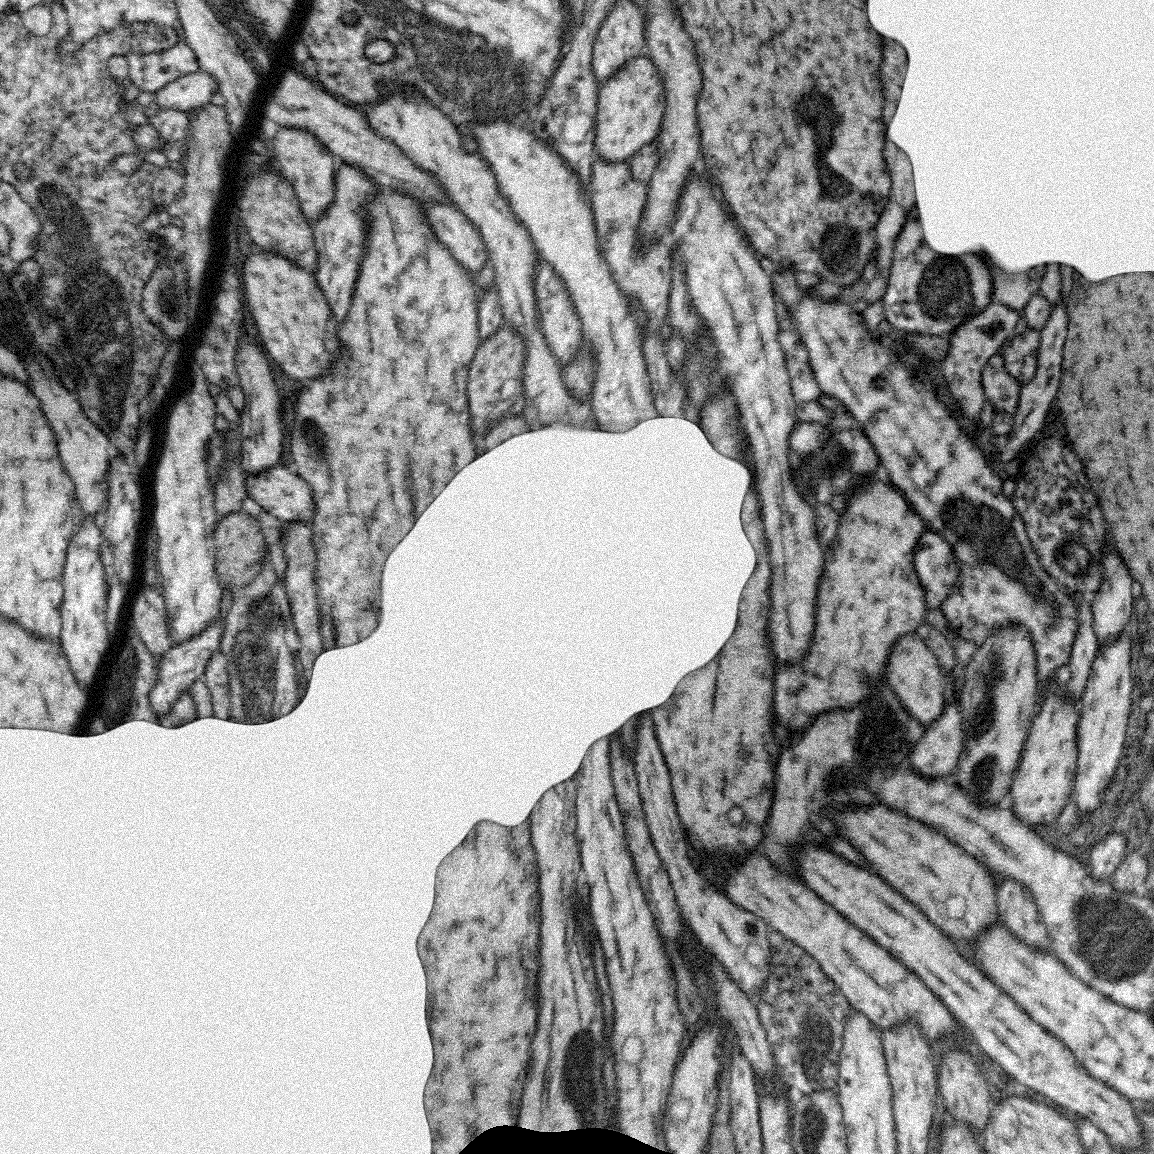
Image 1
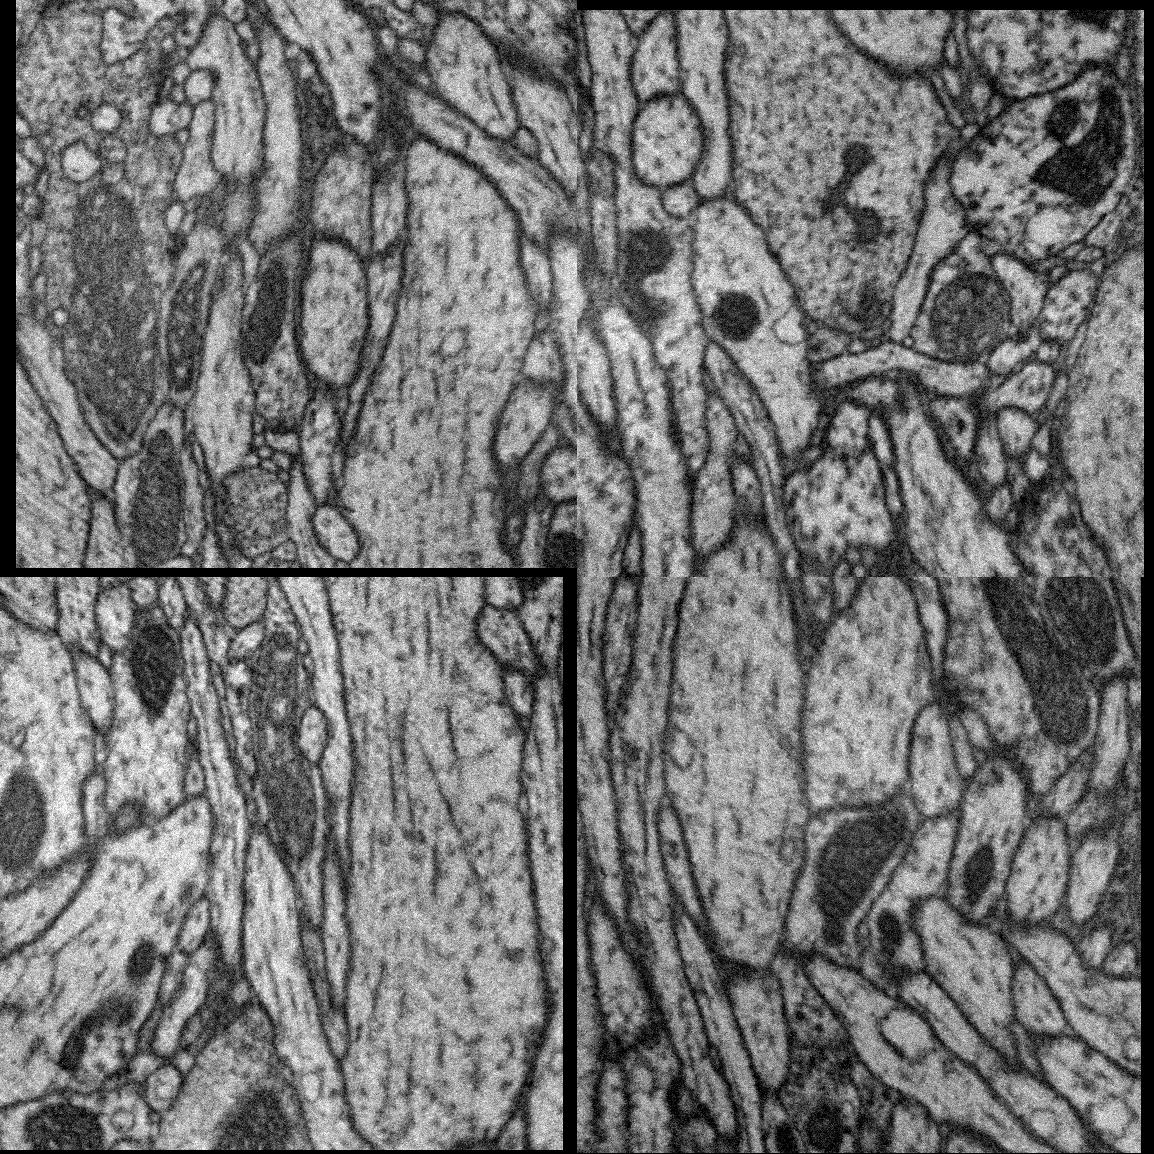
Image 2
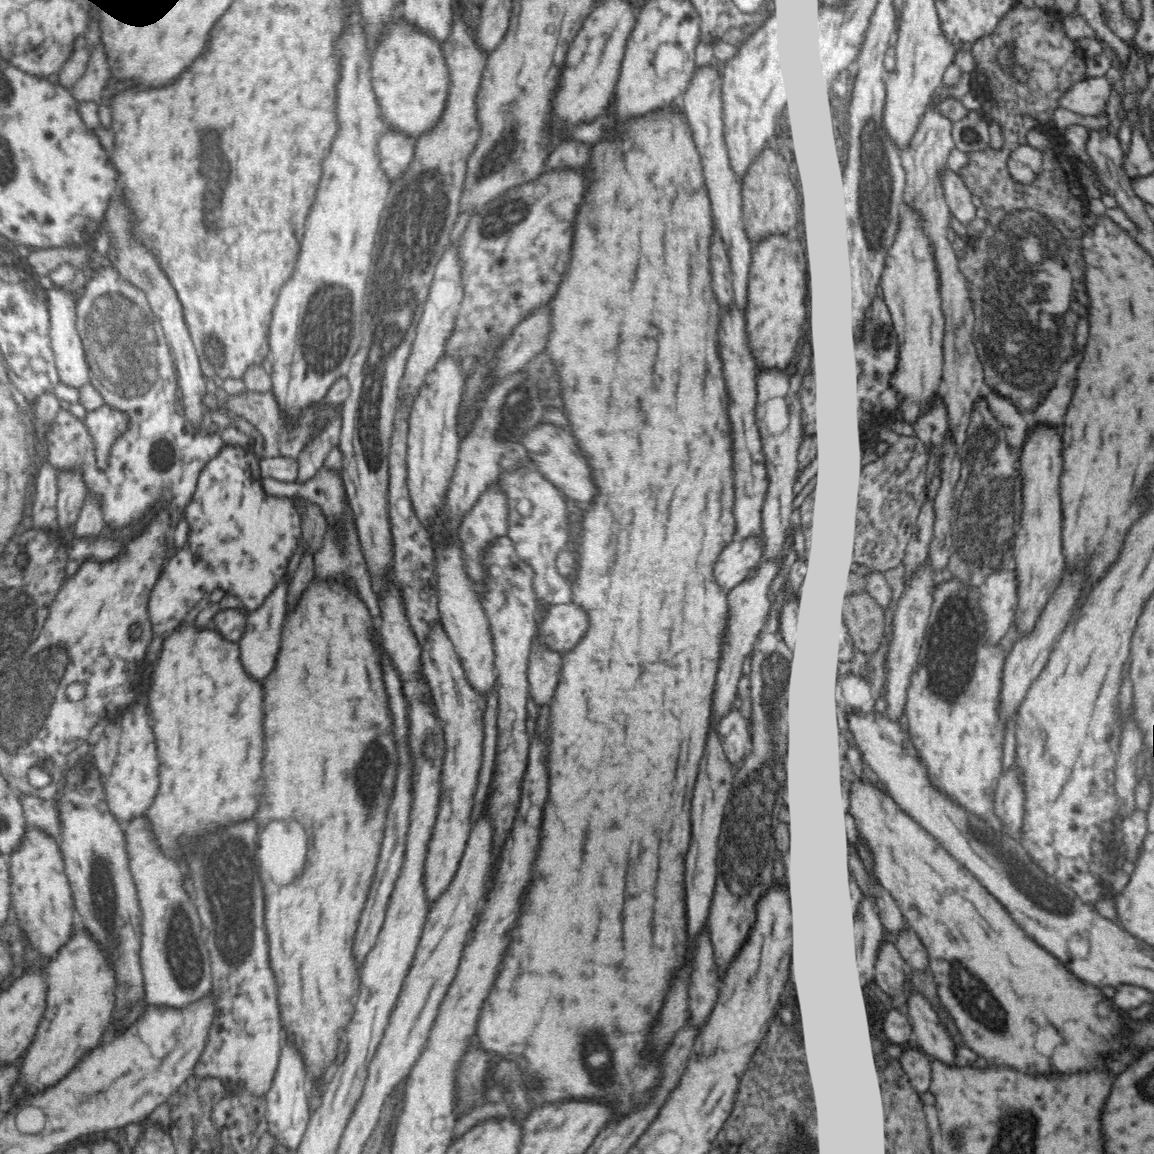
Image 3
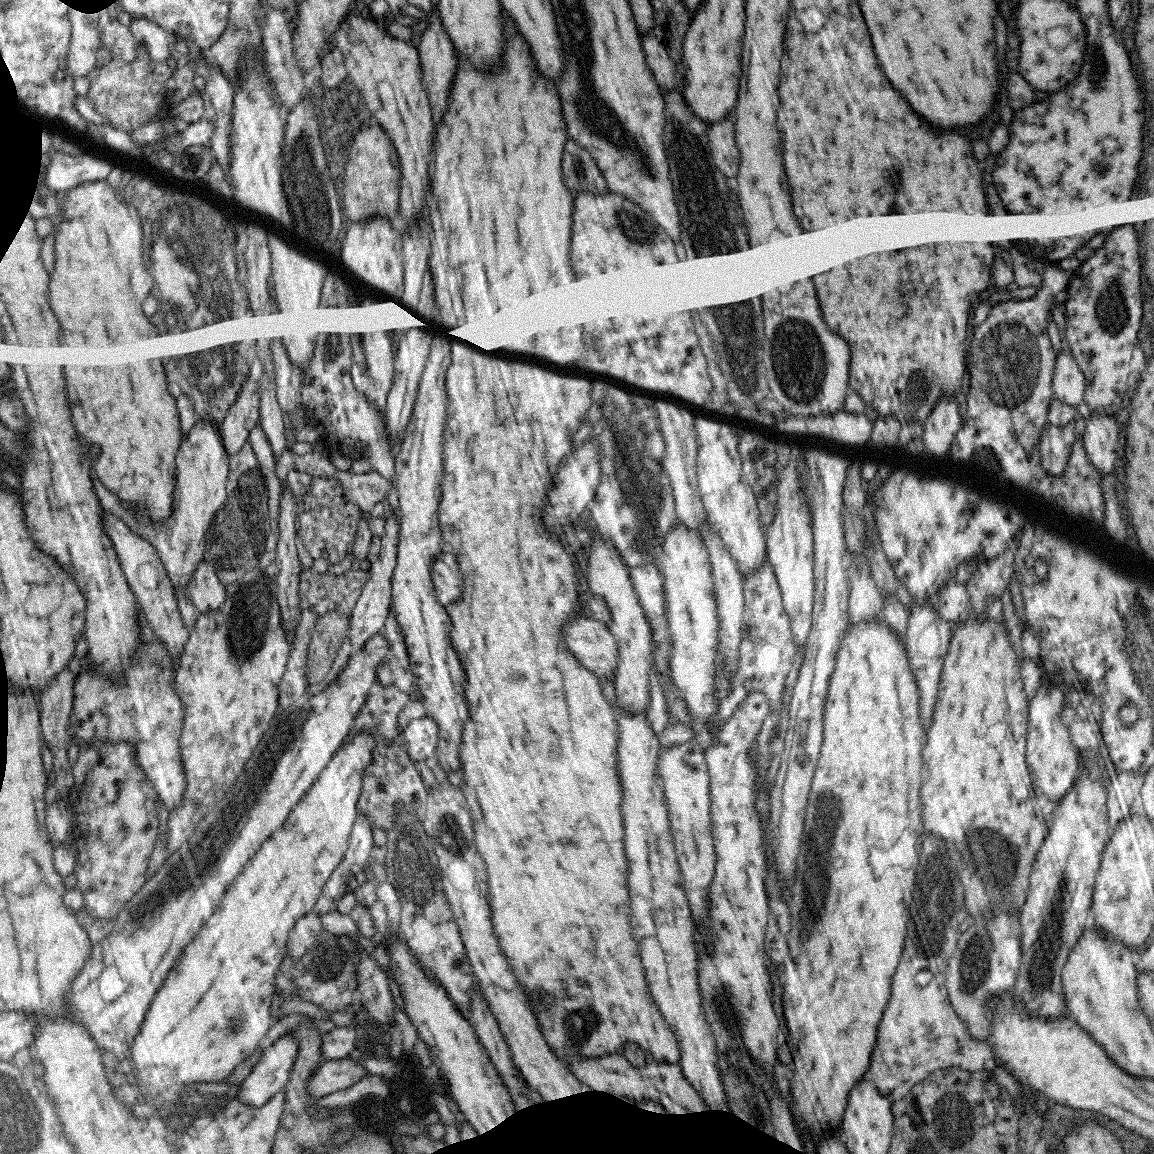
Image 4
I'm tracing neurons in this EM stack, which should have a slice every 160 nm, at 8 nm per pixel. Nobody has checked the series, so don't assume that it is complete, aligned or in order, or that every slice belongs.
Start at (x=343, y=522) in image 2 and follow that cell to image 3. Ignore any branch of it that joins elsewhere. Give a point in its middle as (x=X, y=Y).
(x=741, y=558)

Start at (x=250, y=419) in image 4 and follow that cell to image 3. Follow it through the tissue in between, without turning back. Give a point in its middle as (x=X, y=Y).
(x=1016, y=428)

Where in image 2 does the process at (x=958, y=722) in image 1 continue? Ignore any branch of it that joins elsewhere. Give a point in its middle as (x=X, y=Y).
(x=893, y=945)

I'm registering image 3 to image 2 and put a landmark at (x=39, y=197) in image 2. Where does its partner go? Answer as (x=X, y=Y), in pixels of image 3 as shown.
(x=1090, y=201)

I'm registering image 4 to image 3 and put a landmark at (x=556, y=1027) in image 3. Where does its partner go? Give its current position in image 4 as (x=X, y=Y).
(x=601, y=1031)

